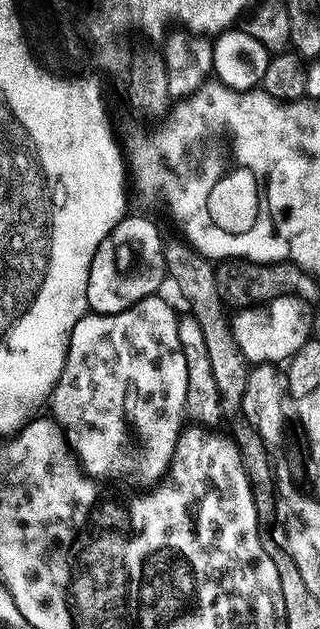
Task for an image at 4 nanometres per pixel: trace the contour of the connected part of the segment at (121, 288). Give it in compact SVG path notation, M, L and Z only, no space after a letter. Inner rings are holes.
M123 218L110 236L98 244L98 252L94 252L86 284L89 311L93 314L117 314L138 304L138 300L153 297L159 291L156 289L166 282L165 245L165 239L160 239L159 228L150 219Z

